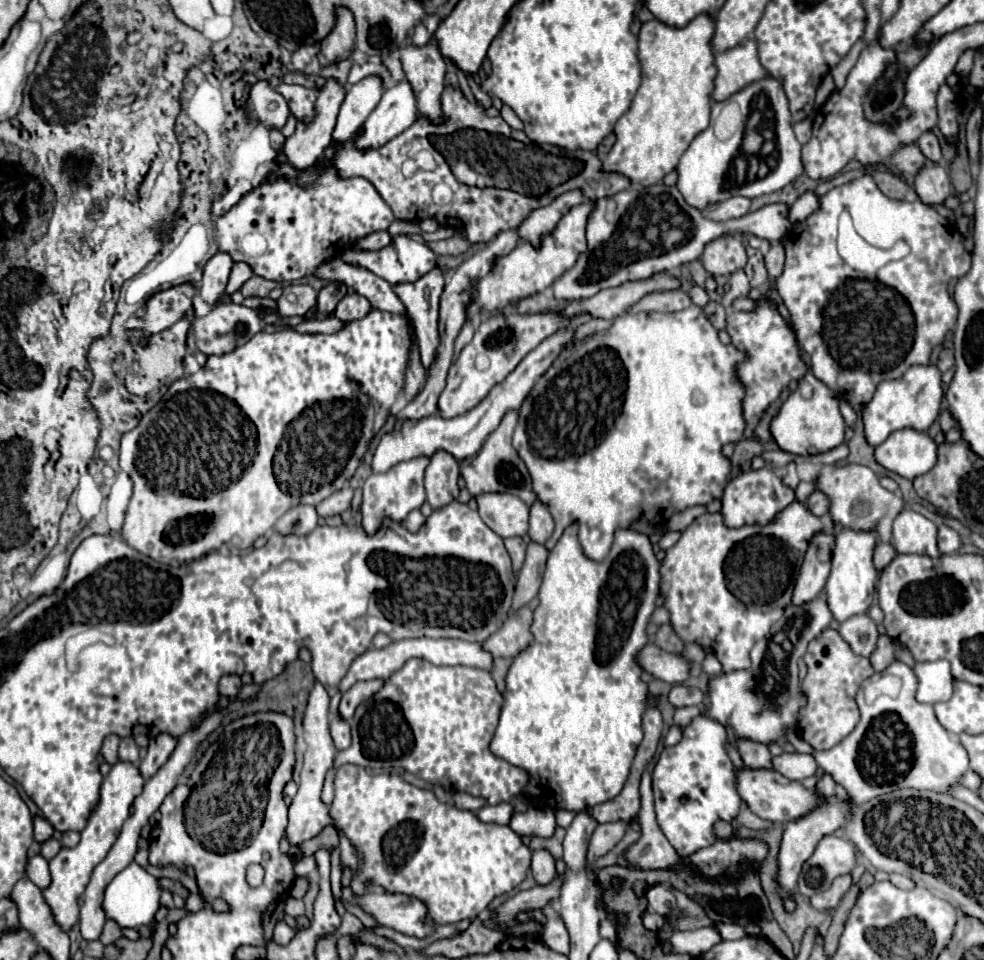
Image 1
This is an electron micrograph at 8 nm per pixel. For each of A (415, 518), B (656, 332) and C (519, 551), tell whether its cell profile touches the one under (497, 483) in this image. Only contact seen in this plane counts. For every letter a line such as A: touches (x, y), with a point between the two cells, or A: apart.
A: apart
B: touches (521, 458)
C: apart

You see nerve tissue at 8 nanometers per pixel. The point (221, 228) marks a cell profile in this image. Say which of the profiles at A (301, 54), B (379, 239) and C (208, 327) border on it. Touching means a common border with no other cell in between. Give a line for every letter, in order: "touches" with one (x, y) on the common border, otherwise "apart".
A: apart
B: touches (369, 234)
C: apart

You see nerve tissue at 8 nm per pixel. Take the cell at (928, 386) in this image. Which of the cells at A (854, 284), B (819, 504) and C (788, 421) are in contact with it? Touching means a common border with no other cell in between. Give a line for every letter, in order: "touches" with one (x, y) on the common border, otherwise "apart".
A: touches (895, 379)
B: apart
C: apart

